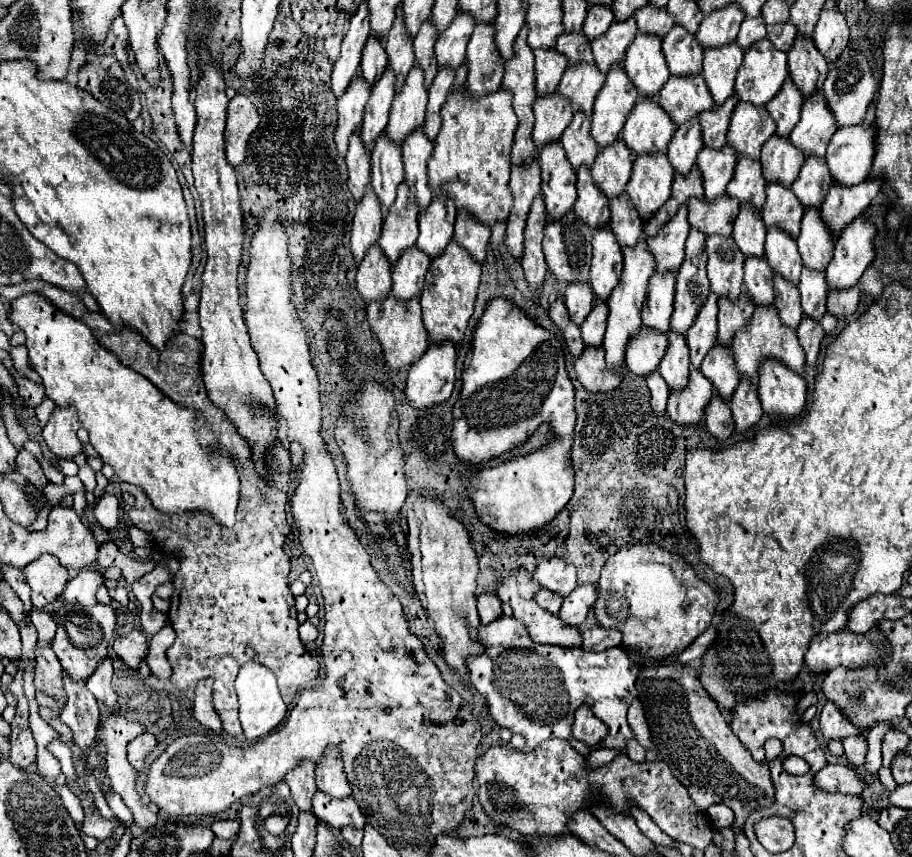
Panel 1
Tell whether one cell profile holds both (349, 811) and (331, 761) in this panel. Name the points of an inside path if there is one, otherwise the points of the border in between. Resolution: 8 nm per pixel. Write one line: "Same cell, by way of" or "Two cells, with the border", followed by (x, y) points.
Two cells, with the border (317, 790), (320, 790), (321, 792), (327, 793), (329, 796), (338, 799), (343, 799), (344, 797), (351, 796)

